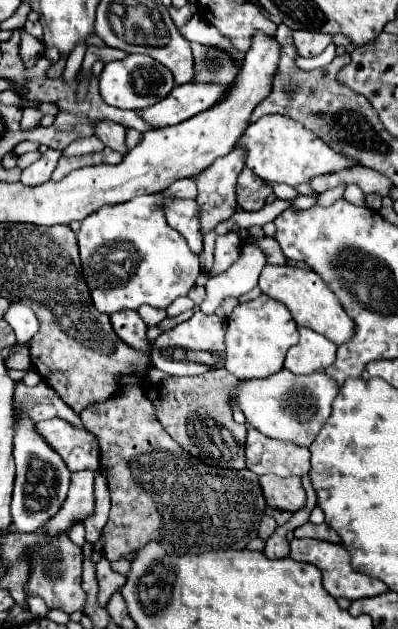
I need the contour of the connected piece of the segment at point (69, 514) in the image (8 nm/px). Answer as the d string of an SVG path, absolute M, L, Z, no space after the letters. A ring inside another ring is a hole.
M75 471L71 473L71 487L59 513L45 523L49 535L67 533L75 521L83 521L93 513L93 481L95 471Z

